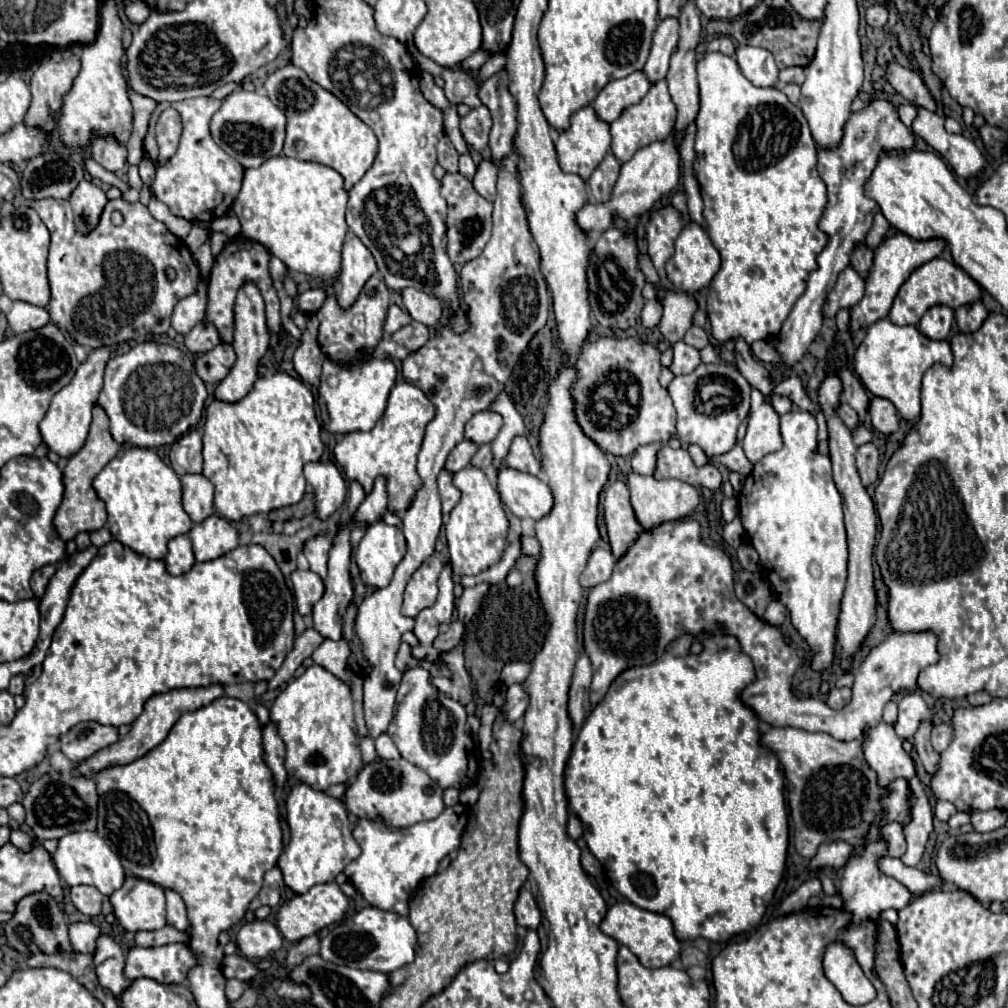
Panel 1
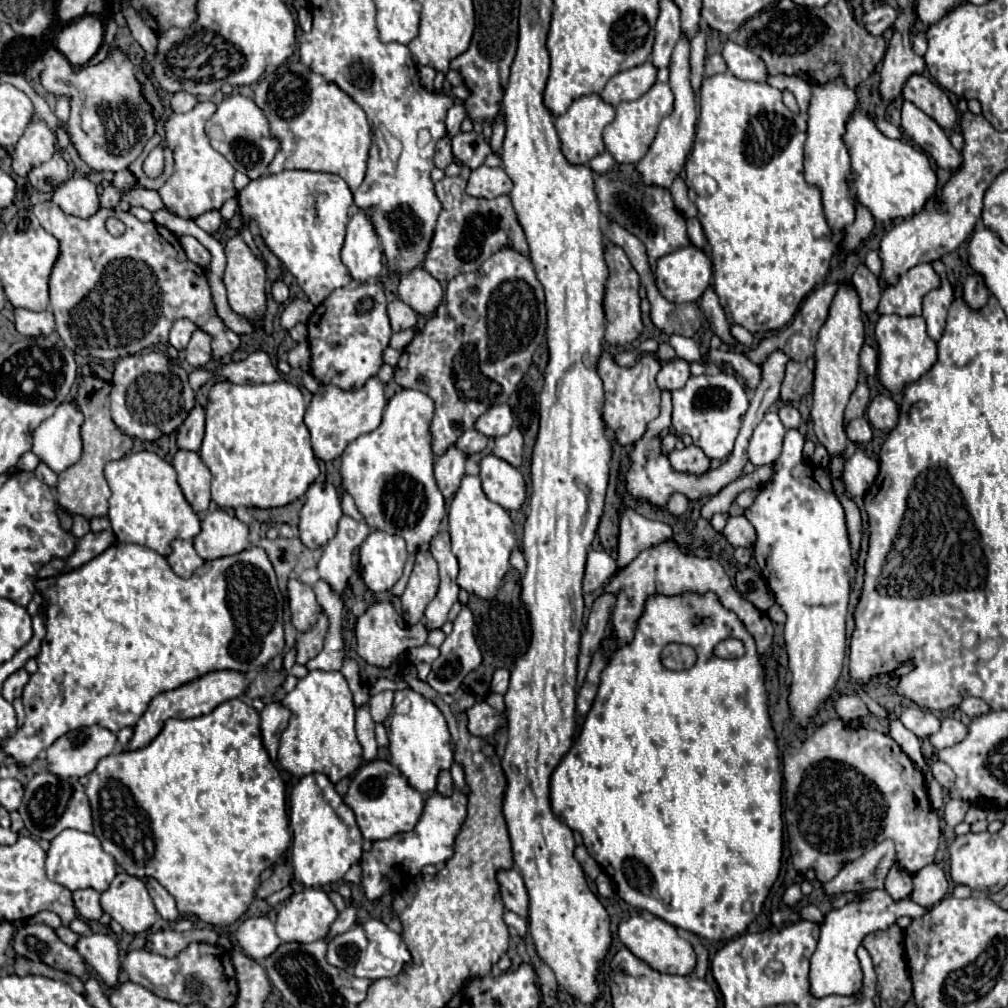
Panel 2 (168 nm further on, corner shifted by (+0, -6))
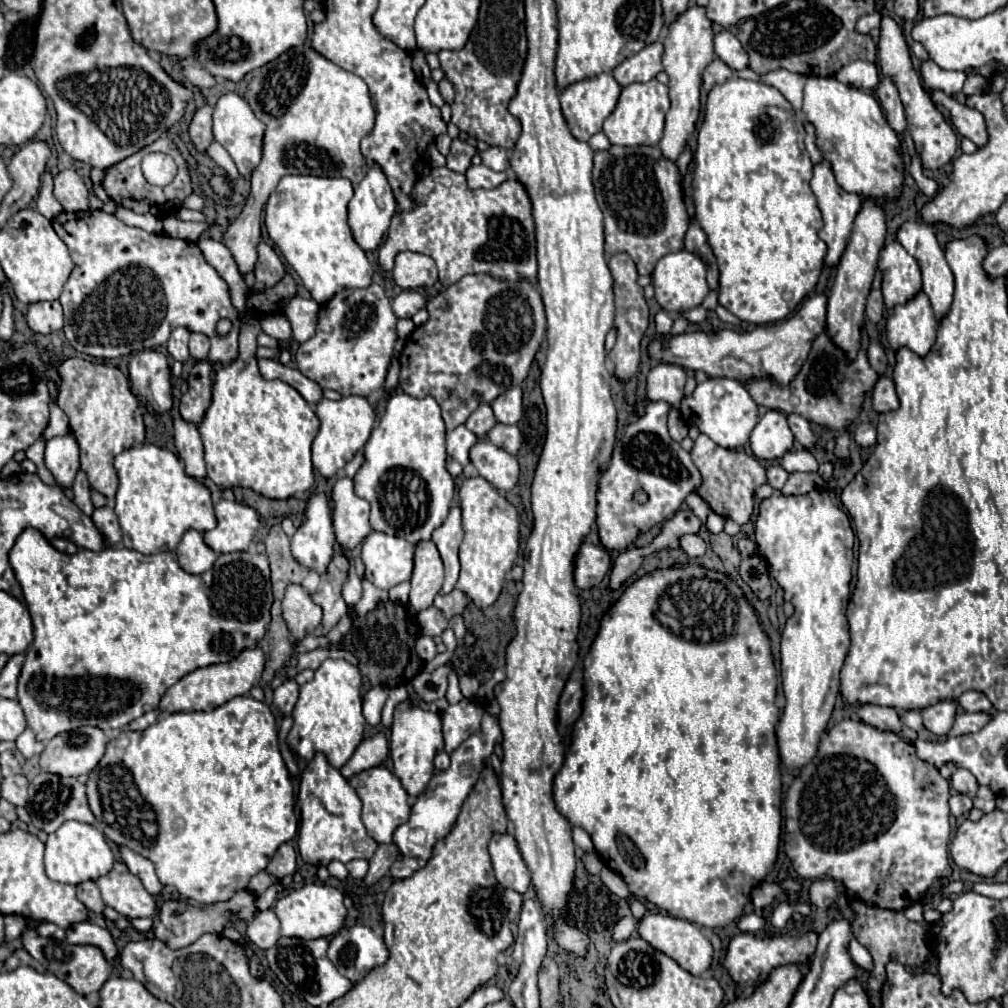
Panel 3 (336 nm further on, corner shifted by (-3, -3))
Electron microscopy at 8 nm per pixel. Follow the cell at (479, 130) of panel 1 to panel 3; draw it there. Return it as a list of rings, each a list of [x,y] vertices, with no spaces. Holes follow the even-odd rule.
[[[460,139],[452,141],[452,149],[446,155],[446,167],[456,173],[466,173],[470,167],[470,159],[476,155],[476,149],[470,143],[462,143]]]

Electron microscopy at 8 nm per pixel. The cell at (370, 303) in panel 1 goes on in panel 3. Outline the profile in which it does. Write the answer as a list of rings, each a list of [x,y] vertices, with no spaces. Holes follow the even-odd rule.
[[[372,283],[368,289],[344,289],[320,307],[316,335],[296,351],[298,369],[322,389],[334,389],[344,397],[368,397],[384,385],[398,339],[396,321],[398,317],[380,285]]]

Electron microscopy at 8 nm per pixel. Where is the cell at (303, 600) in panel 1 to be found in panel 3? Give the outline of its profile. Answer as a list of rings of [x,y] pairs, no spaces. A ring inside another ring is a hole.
[[[290,585],[282,599],[282,617],[288,625],[288,631],[302,641],[320,625],[322,609],[300,585]]]

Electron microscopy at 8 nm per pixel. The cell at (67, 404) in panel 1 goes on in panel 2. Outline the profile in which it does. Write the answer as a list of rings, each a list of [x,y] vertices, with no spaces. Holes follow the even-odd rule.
[[[75,398],[57,406],[55,414],[33,432],[33,452],[53,472],[63,472],[81,458],[81,426],[85,418],[75,406]]]

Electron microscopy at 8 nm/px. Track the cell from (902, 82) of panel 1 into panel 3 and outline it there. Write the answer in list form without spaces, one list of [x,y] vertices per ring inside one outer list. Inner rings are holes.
[[[932,91],[932,99],[938,105],[938,109],[952,119],[954,127],[962,137],[974,141],[978,147],[984,147],[988,143],[986,121],[980,111],[958,103],[954,97],[946,95],[944,91]]]

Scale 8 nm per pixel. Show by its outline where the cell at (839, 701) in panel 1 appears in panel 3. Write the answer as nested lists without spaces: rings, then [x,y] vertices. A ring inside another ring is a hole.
[[[862,705],[856,709],[858,717],[872,725],[872,727],[878,727],[880,731],[894,731],[894,733],[900,733],[902,731],[902,721],[900,721],[900,715],[896,709],[892,707],[878,707],[878,705]]]

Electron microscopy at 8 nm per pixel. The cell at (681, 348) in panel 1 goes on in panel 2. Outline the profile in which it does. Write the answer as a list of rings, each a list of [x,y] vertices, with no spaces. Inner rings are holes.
[[[669,360],[661,366],[659,374],[657,374],[657,384],[659,388],[667,388],[667,390],[679,390],[685,386],[685,382],[689,380],[691,370],[689,370],[689,362],[687,360]]]

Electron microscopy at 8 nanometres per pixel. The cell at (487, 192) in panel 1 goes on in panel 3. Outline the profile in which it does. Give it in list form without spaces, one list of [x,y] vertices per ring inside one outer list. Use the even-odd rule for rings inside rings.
[[[470,165],[466,171],[466,181],[470,189],[492,189],[506,181],[506,173],[496,173],[486,165]]]

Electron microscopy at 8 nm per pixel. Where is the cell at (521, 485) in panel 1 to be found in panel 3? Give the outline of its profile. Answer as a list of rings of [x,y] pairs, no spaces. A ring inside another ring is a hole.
[[[478,439],[470,449],[470,461],[478,469],[478,473],[488,479],[496,489],[512,489],[518,481],[520,469],[514,455],[494,447],[486,439]]]

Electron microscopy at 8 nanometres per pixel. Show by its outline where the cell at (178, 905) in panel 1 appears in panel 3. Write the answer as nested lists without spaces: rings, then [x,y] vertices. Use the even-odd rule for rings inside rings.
[[[118,847],[120,849],[120,859],[124,861],[124,865],[130,869],[130,873],[134,873],[136,877],[140,877],[140,881],[144,883],[146,891],[152,895],[160,895],[162,893],[162,883],[158,881],[158,875],[154,871],[154,865],[150,863],[150,859],[130,851],[128,847]]]

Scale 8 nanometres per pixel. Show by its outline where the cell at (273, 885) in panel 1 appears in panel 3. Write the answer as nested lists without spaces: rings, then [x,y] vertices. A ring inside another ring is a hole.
[[[284,843],[282,847],[278,847],[278,851],[274,853],[274,859],[270,859],[266,871],[276,877],[282,879],[286,875],[292,875],[296,871],[296,849],[292,843]]]

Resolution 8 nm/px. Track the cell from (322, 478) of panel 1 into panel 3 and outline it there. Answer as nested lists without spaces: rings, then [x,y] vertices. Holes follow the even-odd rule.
[[[314,495],[308,501],[308,517],[290,539],[294,559],[318,575],[326,575],[334,555],[332,509],[326,495]]]

